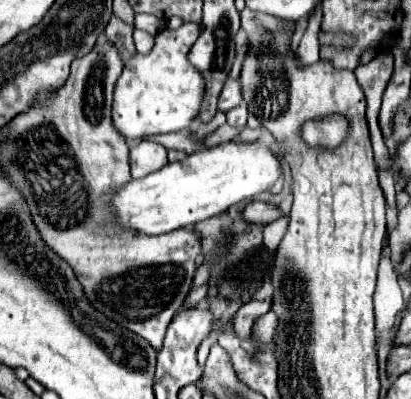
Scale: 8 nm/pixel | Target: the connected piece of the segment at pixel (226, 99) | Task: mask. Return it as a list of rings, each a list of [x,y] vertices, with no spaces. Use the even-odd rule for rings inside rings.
[[[227,80],[221,94],[219,94],[219,102],[217,102],[217,110],[219,112],[229,112],[231,108],[239,106],[243,100],[241,96],[241,86],[237,80]]]

